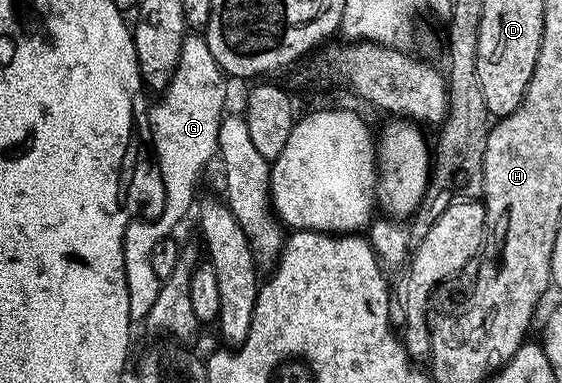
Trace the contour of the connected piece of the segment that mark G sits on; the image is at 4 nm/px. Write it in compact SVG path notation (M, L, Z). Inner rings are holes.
M190 34L182 44L180 62L174 77L170 79L170 84L166 91L161 93L158 105L153 105L148 116L148 140L152 145L152 156L156 161L156 172L161 178L162 192L166 195L166 201L162 204L162 213L155 220L142 220L135 218L124 230L124 274L128 282L128 306L130 315L135 321L145 321L148 310L152 310L152 302L156 302L160 282L152 270L152 249L156 247L156 242L160 238L171 235L174 227L185 218L191 215L195 207L194 187L198 184L198 179L202 176L202 171L206 168L206 163L210 159L215 159L218 150L218 135L220 134L220 122L226 108L226 83L227 77L224 75L222 67L212 58L212 50L208 50L208 42L205 35Z

